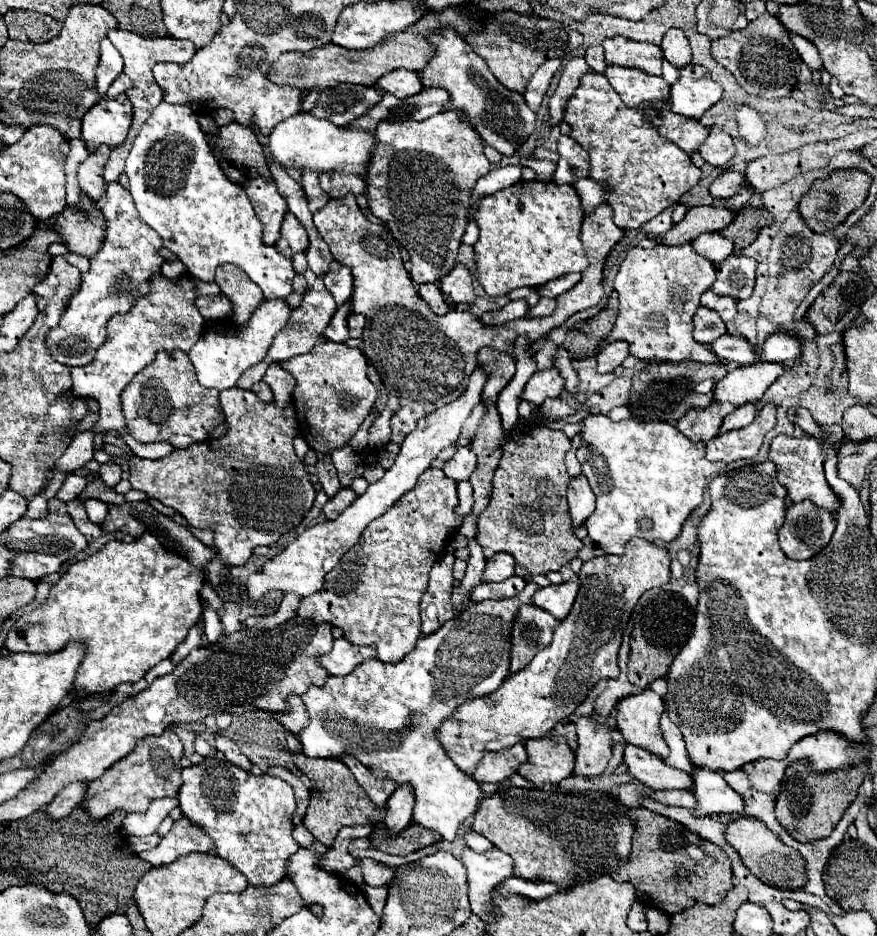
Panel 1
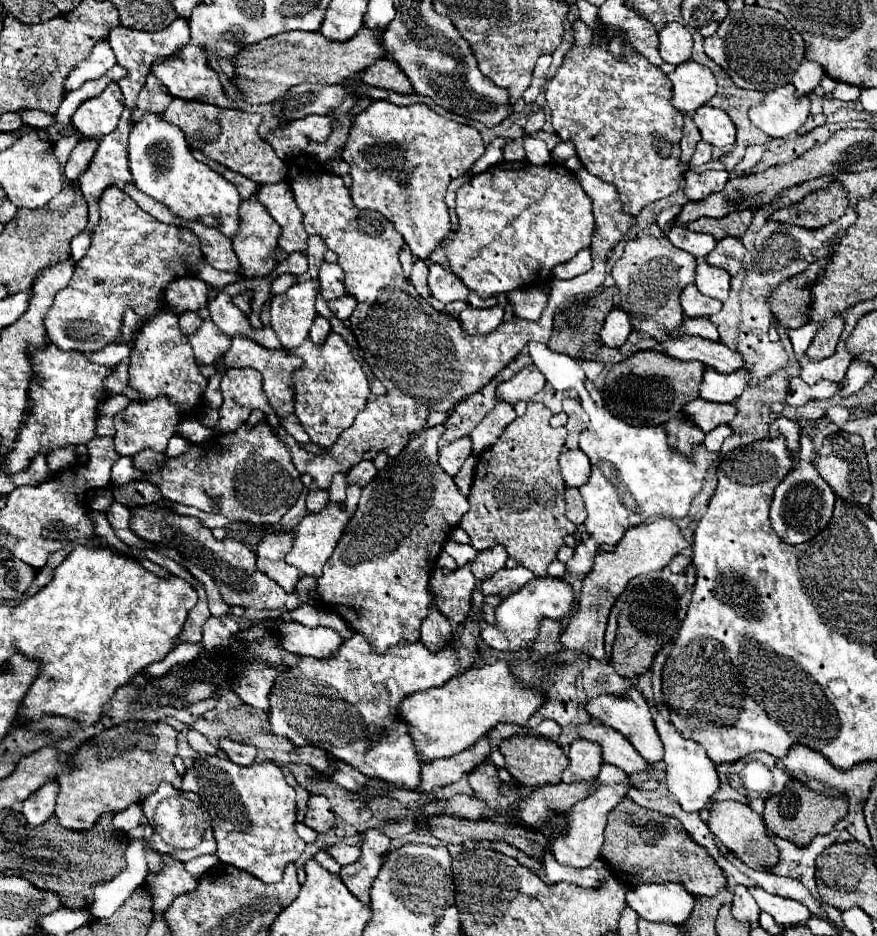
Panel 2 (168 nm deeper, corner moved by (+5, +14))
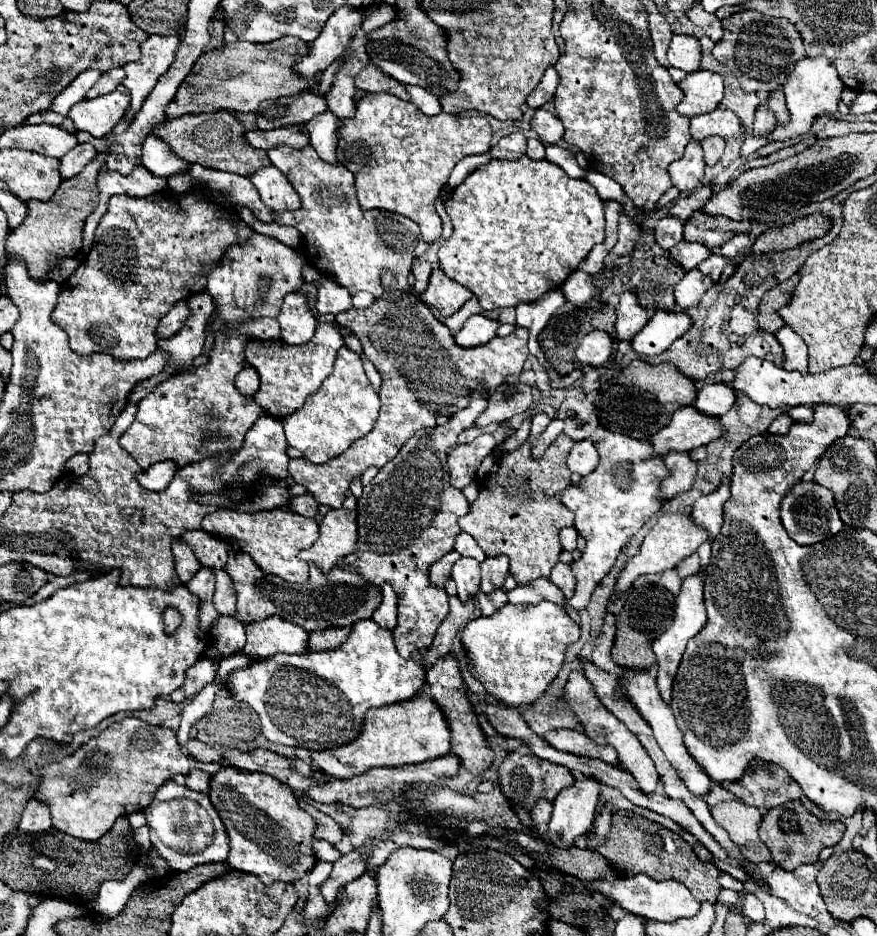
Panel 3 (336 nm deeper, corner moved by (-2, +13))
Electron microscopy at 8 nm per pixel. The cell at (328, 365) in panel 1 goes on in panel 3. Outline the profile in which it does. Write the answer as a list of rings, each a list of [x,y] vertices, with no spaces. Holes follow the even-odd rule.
[[[342,347],[336,355],[334,371],[328,375],[328,379],[316,393],[310,395],[310,399],[306,399],[300,411],[282,419],[282,425],[290,447],[300,449],[312,463],[326,463],[328,459],[346,451],[354,439],[366,435],[378,419],[378,411],[380,399],[364,373],[360,355],[348,347]]]

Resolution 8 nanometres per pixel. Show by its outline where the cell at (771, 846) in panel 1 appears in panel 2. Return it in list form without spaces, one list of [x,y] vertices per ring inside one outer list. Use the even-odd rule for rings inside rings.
[[[727,800],[727,802],[713,802],[711,806],[711,816],[709,816],[709,828],[713,830],[713,834],[721,840],[721,844],[739,854],[739,860],[743,864],[747,864],[749,868],[753,870],[769,870],[771,866],[777,864],[777,848],[773,844],[773,840],[769,838],[767,830],[765,830],[765,824],[763,824],[763,818],[753,812],[747,804],[741,804],[741,802],[733,802],[733,800]]]

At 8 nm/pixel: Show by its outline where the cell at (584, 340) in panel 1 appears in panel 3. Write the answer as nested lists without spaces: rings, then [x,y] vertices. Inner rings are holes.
[[[602,305],[598,309],[572,309],[568,313],[556,315],[550,319],[550,323],[546,325],[546,329],[540,333],[538,341],[540,347],[544,349],[546,357],[550,357],[550,363],[554,363],[558,367],[558,371],[562,373],[570,373],[572,369],[580,369],[584,367],[580,361],[576,361],[576,347],[580,345],[580,341],[594,329],[606,331],[608,335],[614,335],[614,319],[616,319],[616,307],[610,305]]]

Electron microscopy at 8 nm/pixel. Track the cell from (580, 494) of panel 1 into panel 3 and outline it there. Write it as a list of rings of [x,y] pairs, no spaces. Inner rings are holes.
[[[584,439],[584,441],[574,443],[574,447],[572,447],[570,455],[568,455],[568,469],[572,473],[578,473],[578,475],[586,477],[598,467],[598,461],[600,461],[600,457],[596,453],[594,441]]]

